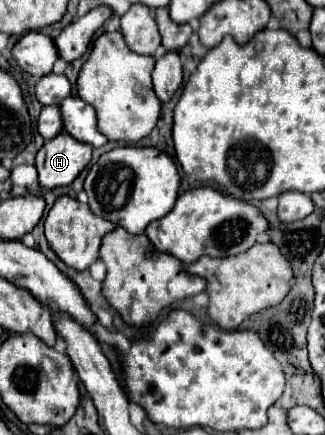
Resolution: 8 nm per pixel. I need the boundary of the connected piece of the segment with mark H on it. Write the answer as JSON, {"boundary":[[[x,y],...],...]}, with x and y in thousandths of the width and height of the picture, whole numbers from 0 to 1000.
{"boundary":[[[200,301],[138,324],[108,366],[126,430],[163,434],[218,425],[225,411],[274,379],[280,347],[286,338],[274,329],[249,329]]]}

